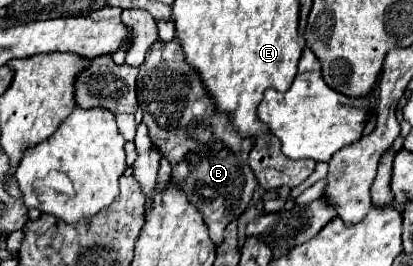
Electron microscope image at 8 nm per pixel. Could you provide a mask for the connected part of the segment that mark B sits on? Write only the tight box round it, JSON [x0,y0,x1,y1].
[137,39,257,247]

